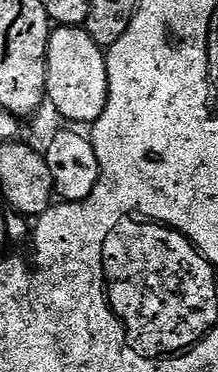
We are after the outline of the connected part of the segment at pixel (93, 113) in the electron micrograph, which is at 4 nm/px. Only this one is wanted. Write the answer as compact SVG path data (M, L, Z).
M58 26L50 33L48 42L48 54L46 55L46 100L66 120L71 120L71 125L93 126L104 114L104 106L108 102L108 66L106 65L106 53L86 33L82 26Z

